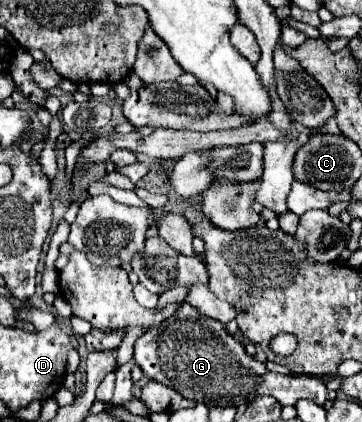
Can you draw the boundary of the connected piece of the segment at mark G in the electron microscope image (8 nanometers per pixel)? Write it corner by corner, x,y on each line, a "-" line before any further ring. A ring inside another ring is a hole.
180,304
178,314
164,320
156,328
150,328
142,338
136,340
134,360
144,370
144,374
150,376
152,380
178,390
180,394
184,394
184,398
192,398
192,400
208,404
208,406
240,406
242,402
252,402
256,396
264,396
264,394
274,396
280,402
280,378
288,378
286,388
288,388
290,398
286,398
286,400
290,400
290,404
296,404
298,400
306,398
306,400
312,400
312,402
324,406
326,392
328,392
320,378
292,376
292,374
282,376
282,374
268,372
264,364
256,364
256,360
244,352
244,346
226,332
224,324
220,324
212,318
200,318
200,314
196,314
196,310
192,310
192,306
186,306
186,304

